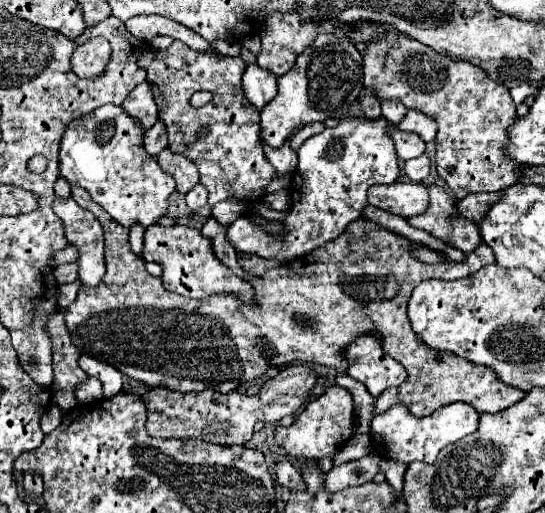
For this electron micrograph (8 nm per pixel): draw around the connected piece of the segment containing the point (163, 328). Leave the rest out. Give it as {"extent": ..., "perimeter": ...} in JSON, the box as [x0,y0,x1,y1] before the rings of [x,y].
{"extent":[64,186,524,417],"perimeter":[[[72,186],[72,198],[78,202],[78,206],[90,210],[104,228],[106,238],[106,276],[100,286],[96,288],[80,288],[76,302],[64,312],[66,326],[72,336],[72,344],[82,352],[96,360],[104,360],[106,364],[114,366],[122,374],[140,380],[146,386],[164,386],[180,392],[196,392],[214,388],[218,392],[230,392],[236,390],[242,382],[254,380],[262,376],[266,370],[274,366],[284,366],[292,362],[316,362],[330,368],[336,368],[338,372],[346,372],[348,360],[346,360],[346,348],[352,340],[356,340],[362,334],[376,334],[384,346],[384,352],[398,360],[406,372],[408,378],[398,387],[386,389],[376,398],[374,417],[391,408],[396,402],[402,402],[410,408],[414,416],[428,416],[440,406],[452,404],[452,402],[468,402],[472,404],[480,414],[482,412],[500,412],[512,404],[516,404],[520,398],[524,398],[522,390],[506,386],[502,380],[498,380],[496,372],[492,368],[484,368],[478,364],[472,364],[456,354],[450,352],[436,352],[428,348],[416,332],[412,332],[410,320],[406,316],[406,306],[412,296],[412,290],[420,280],[428,278],[441,280],[456,280],[470,276],[478,272],[484,266],[494,264],[494,252],[480,244],[472,254],[468,254],[466,262],[450,262],[442,266],[424,264],[408,254],[410,240],[390,232],[386,228],[380,228],[372,220],[356,220],[348,226],[346,234],[342,234],[336,240],[326,242],[312,254],[292,260],[288,264],[282,264],[280,268],[272,268],[264,274],[264,278],[254,278],[246,274],[236,258],[236,249],[226,238],[226,224],[220,224],[216,218],[208,218],[208,222],[202,226],[202,232],[206,238],[212,240],[212,248],[216,252],[216,258],[224,262],[228,268],[232,268],[238,276],[244,280],[250,280],[256,292],[256,304],[242,304],[238,298],[230,294],[220,296],[208,296],[208,300],[192,300],[178,296],[174,292],[168,292],[162,286],[160,278],[154,278],[146,272],[144,260],[138,258],[128,244],[128,230],[100,206],[96,204],[90,194],[78,186]]]}

